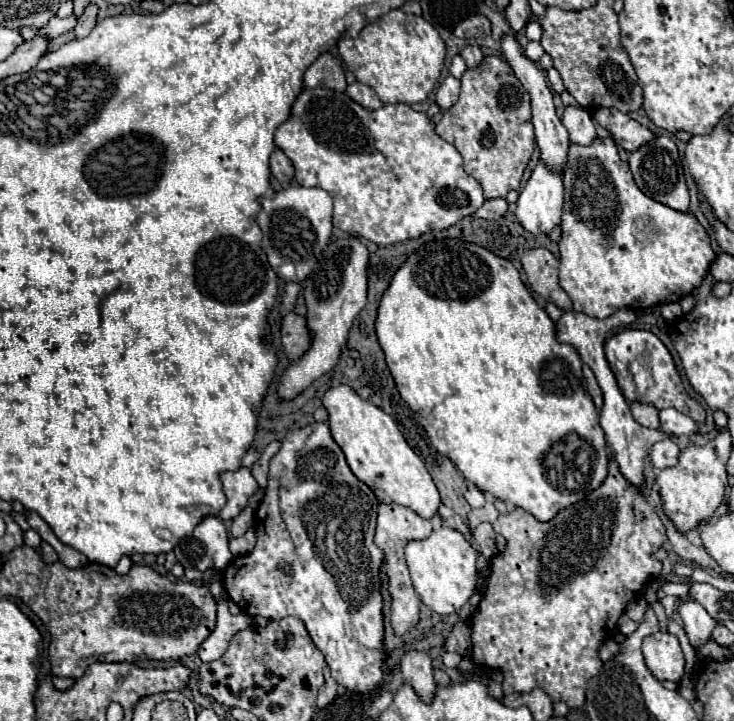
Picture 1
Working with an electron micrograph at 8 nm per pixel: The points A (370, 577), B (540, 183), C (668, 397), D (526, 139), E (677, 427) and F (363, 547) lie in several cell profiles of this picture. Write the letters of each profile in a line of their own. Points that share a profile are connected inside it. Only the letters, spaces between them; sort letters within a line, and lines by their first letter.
A F
B
C
D
E

